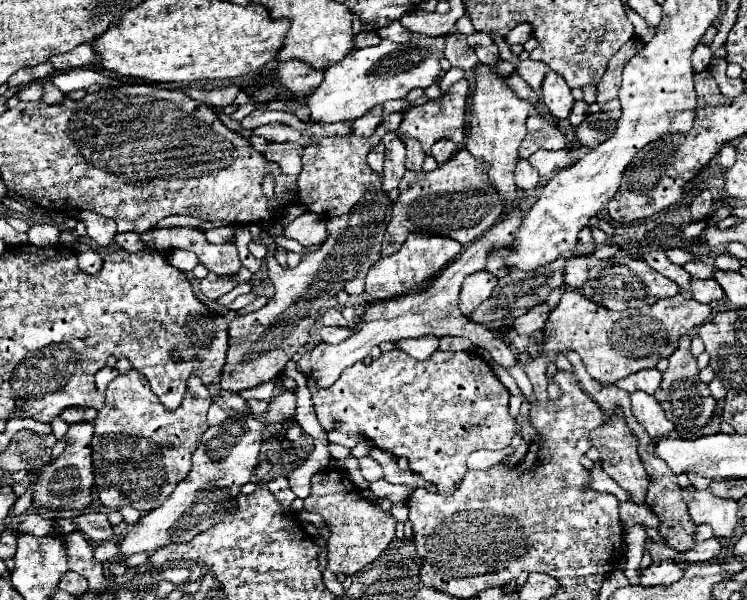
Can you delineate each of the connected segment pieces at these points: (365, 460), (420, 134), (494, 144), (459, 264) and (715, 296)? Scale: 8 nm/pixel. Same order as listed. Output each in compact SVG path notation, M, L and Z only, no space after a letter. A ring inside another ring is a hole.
M362 457L360 459L360 473L364 475L366 481L382 479L382 467L372 457Z
M460 79L456 81L448 93L440 95L438 99L428 101L426 105L420 105L416 109L410 109L400 125L402 133L406 137L416 137L422 143L422 149L428 151L436 141L440 139L450 139L456 145L464 141L466 133L464 133L464 115L466 115L466 99L468 99L468 81Z
M478 63L474 67L474 93L470 97L470 111L468 111L468 139L466 149L474 155L484 159L490 165L490 181L498 189L498 195L506 199L506 207L510 209L516 199L516 183L514 183L514 169L518 157L518 147L526 135L526 117L532 113L532 103L518 99L518 95L506 85L506 77L498 75L496 67Z
M514 207L506 217L502 217L488 233L484 233L480 239L476 239L472 245L464 247L464 251L446 267L438 273L438 277L426 285L424 289L414 289L406 295L400 297L392 297L388 301L378 301L374 305L370 305L362 319L360 319L360 327L342 343L338 345L328 345L328 343L320 343L314 349L302 353L302 359L298 361L298 371L306 377L316 381L318 389L328 389L332 387L340 373L346 367L352 367L356 361L362 361L364 357L370 355L370 349L380 345L382 341L400 341L406 337L422 337L422 335L436 335L436 337L446 337L446 335L458 335L458 337L468 337L476 347L486 349L492 359L502 365L504 369L516 365L516 357L510 351L510 347L494 337L494 333L484 327L484 325L476 325L472 321L468 321L460 309L458 309L458 295L460 295L460 285L464 281L464 277L482 271L486 267L486 253L494 247L508 247L512 243L512 237L516 233L516 225L520 225L524 217L522 207Z
M692 277L690 291L692 291L692 299L698 301L698 303L710 303L710 301L724 299L724 291L712 279L696 279L696 277Z

